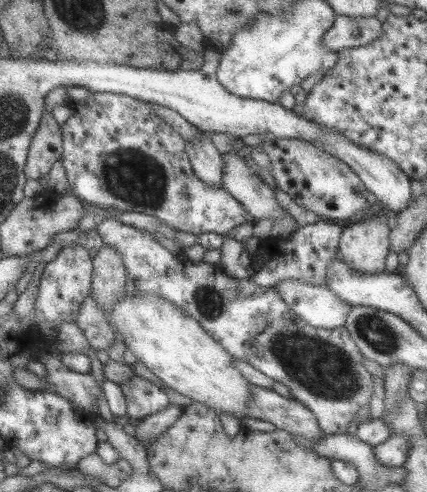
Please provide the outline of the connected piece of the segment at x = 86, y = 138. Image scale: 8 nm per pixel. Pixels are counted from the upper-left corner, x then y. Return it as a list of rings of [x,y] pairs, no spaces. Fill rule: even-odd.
[[[91,92],[84,101],[81,101],[81,103],[71,103],[71,115],[69,115],[67,121],[61,125],[60,133],[63,136],[60,163],[63,164],[67,183],[70,183],[72,193],[86,206],[90,205],[95,208],[117,208],[118,210],[123,211],[133,211],[135,209],[137,213],[146,213],[147,215],[156,217],[159,221],[165,223],[173,230],[192,232],[195,235],[212,232],[225,237],[234,227],[236,228],[241,224],[254,222],[251,214],[247,213],[247,210],[241,207],[241,203],[239,203],[239,201],[237,201],[225,188],[222,186],[207,186],[207,184],[201,182],[201,180],[194,175],[186,155],[186,145],[183,141],[183,137],[178,135],[158,116],[155,116],[149,103],[113,92]]]

